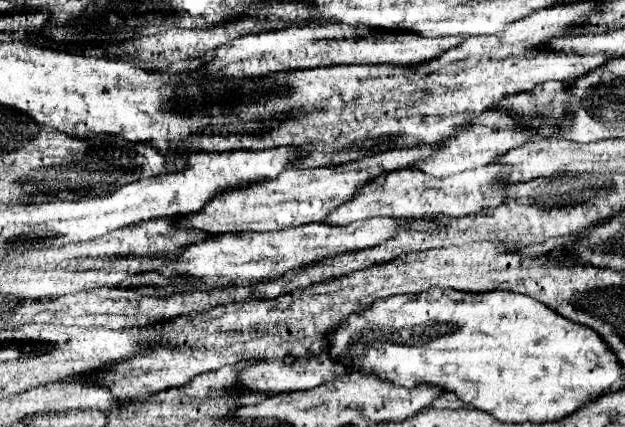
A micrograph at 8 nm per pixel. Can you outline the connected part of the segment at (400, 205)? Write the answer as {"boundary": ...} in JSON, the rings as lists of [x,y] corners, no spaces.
{"boundary":[[[485,166],[485,168],[475,168],[461,172],[457,176],[447,176],[447,178],[429,178],[427,174],[411,168],[403,170],[393,170],[387,172],[385,176],[377,176],[353,196],[353,200],[347,200],[341,204],[341,208],[335,208],[331,212],[331,224],[345,226],[355,220],[365,220],[373,216],[389,216],[389,218],[427,218],[427,216],[447,216],[447,218],[457,218],[457,216],[467,216],[475,214],[483,208],[497,208],[505,196],[507,196],[507,186],[497,184],[495,180],[499,176],[505,176],[509,168],[505,166]]]}

